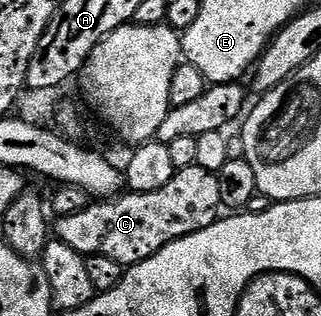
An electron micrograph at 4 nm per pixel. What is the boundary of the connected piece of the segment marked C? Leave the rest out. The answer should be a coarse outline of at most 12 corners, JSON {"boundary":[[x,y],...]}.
{"boundary":[[216,174],[90,202],[52,224],[126,269],[222,214]]}

